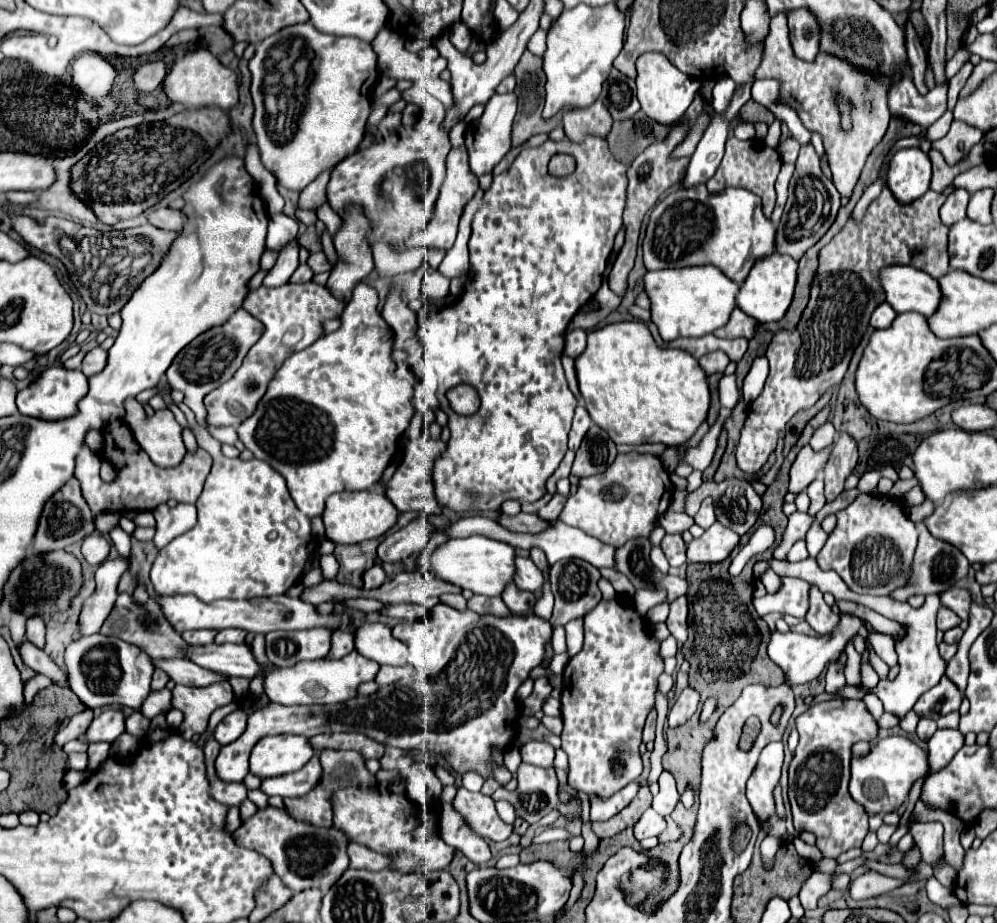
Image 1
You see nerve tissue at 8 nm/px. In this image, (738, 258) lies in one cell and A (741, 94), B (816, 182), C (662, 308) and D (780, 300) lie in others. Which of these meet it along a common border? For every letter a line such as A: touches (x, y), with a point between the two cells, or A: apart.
A: touches (692, 186)
B: touches (774, 239)
C: touches (698, 265)
D: touches (754, 263)

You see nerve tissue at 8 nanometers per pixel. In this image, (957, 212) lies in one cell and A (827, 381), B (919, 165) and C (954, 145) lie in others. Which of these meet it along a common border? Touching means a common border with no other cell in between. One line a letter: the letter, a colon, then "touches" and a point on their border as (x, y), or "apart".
A: touches (939, 213)
B: apart
C: apart

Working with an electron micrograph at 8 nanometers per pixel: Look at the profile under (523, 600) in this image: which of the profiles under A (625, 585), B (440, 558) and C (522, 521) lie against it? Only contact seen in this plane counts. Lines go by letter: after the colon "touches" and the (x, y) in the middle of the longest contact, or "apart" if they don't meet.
A: apart
B: touches (504, 588)
C: apart

